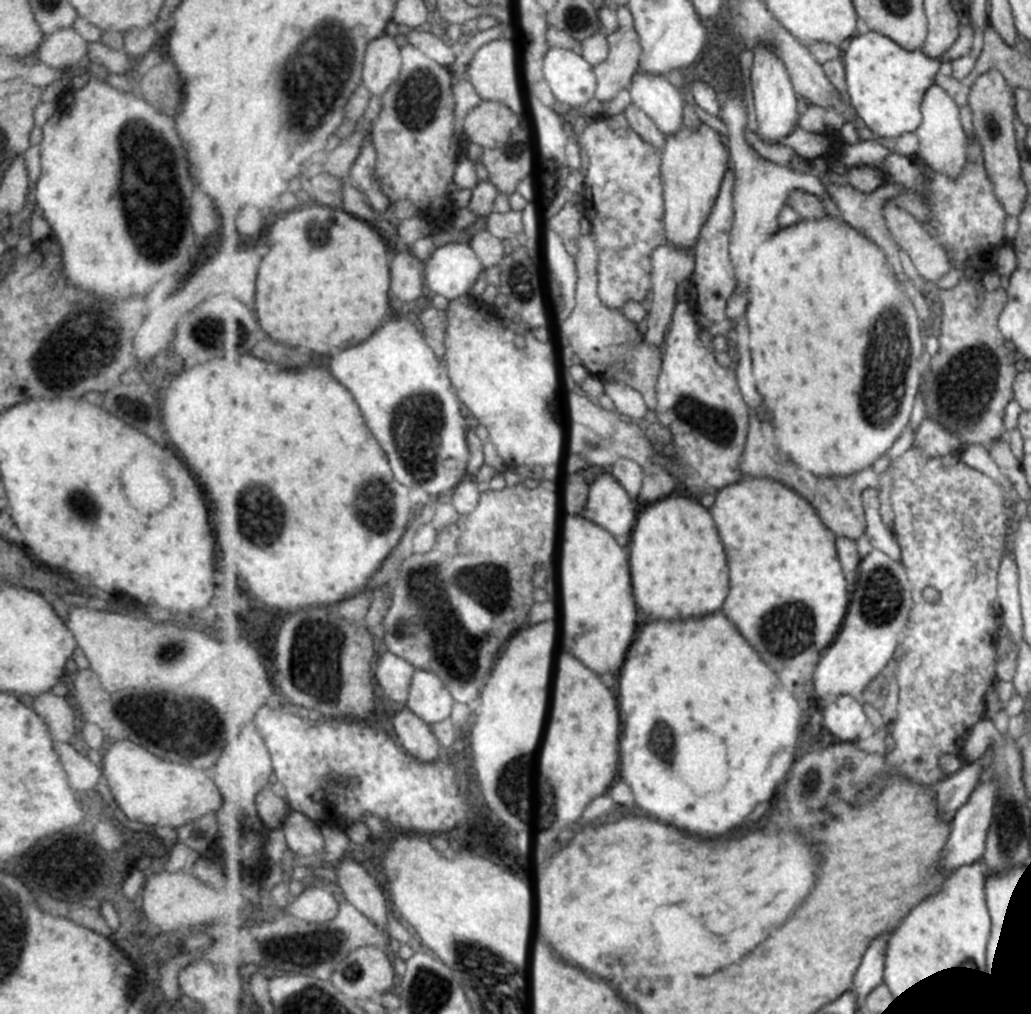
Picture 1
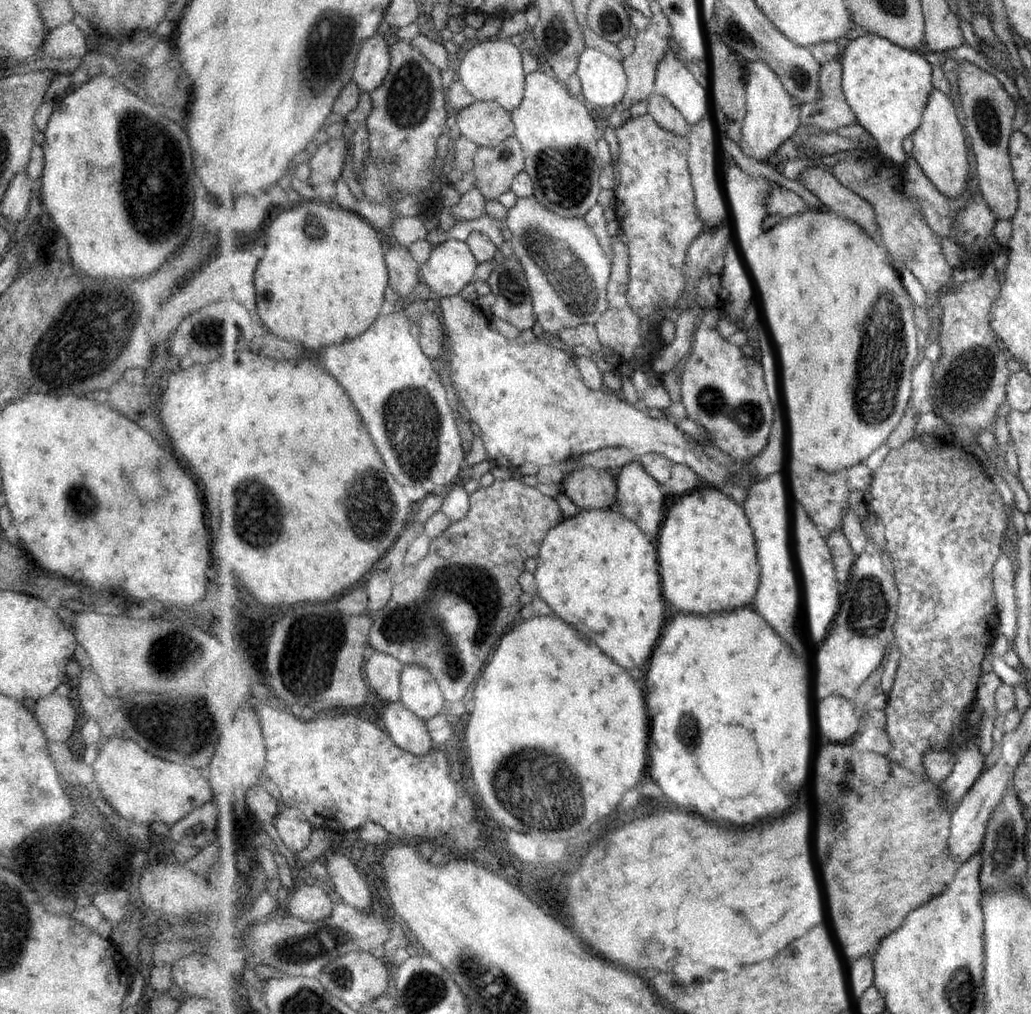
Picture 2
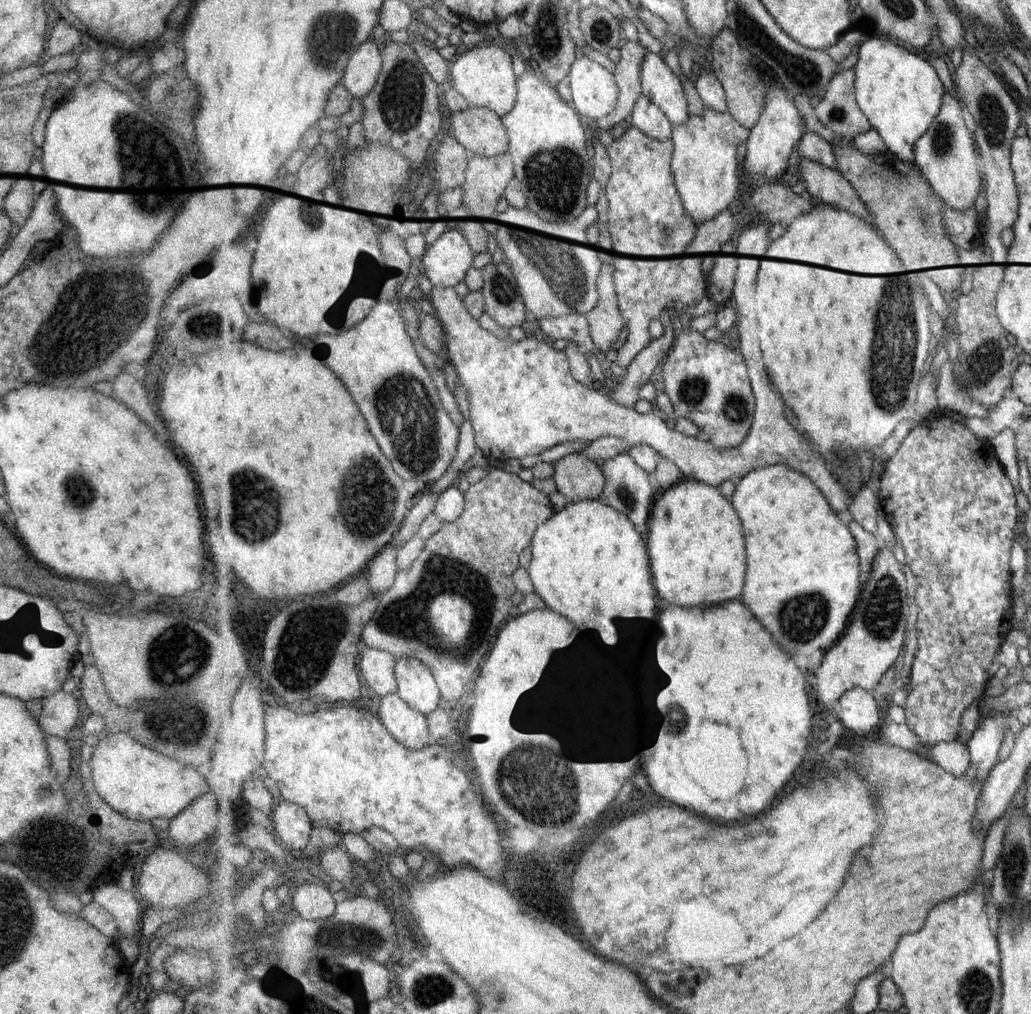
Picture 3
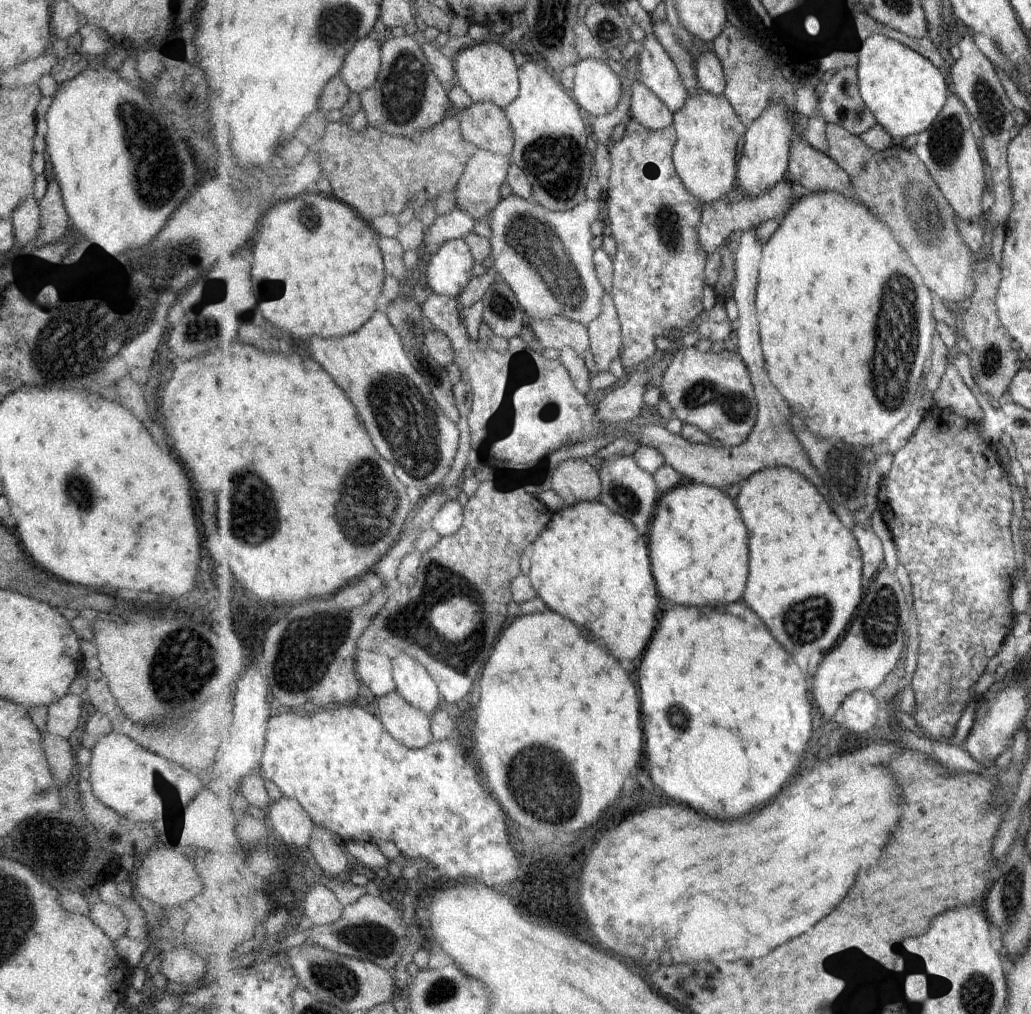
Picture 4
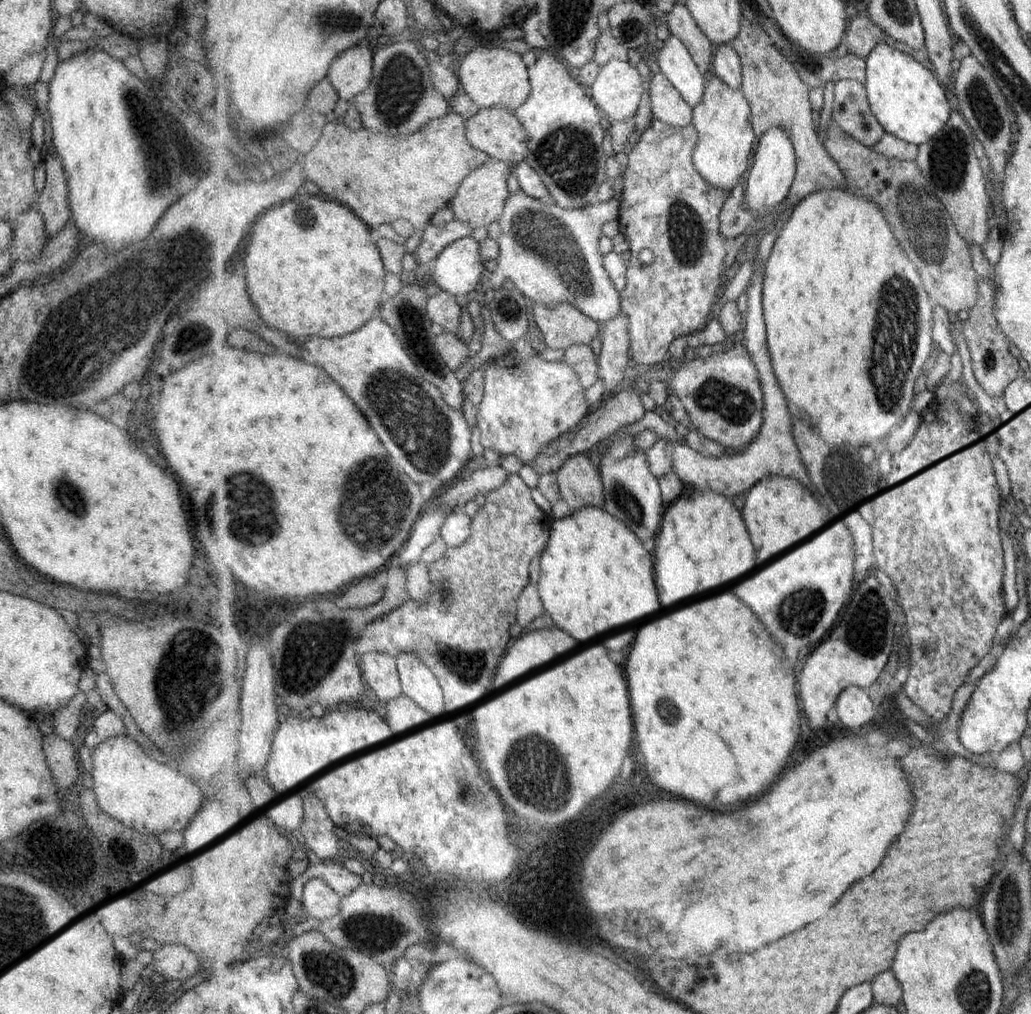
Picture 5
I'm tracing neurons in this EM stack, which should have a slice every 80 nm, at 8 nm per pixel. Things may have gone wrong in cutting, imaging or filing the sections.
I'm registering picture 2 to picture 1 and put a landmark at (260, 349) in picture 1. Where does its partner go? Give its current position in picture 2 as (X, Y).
(258, 348)

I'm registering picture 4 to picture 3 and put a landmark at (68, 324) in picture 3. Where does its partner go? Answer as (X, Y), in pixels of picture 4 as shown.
(67, 331)

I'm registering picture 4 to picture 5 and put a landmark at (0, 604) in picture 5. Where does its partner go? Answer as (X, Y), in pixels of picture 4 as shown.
(5, 604)

